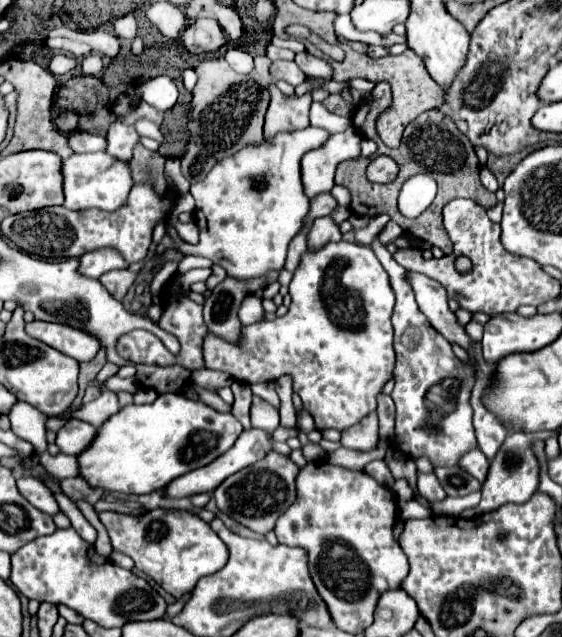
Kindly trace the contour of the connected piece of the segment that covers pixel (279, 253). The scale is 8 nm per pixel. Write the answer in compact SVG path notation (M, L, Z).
M303 128L279 132L273 138L263 138L259 144L249 144L241 152L223 158L213 166L205 180L191 186L195 198L195 218L201 232L199 244L187 244L167 224L167 236L183 254L209 258L225 268L229 278L253 280L271 270L281 270L287 254L287 244L299 232L309 210L309 198L301 188L299 162L301 156L319 148L331 134L323 128Z

